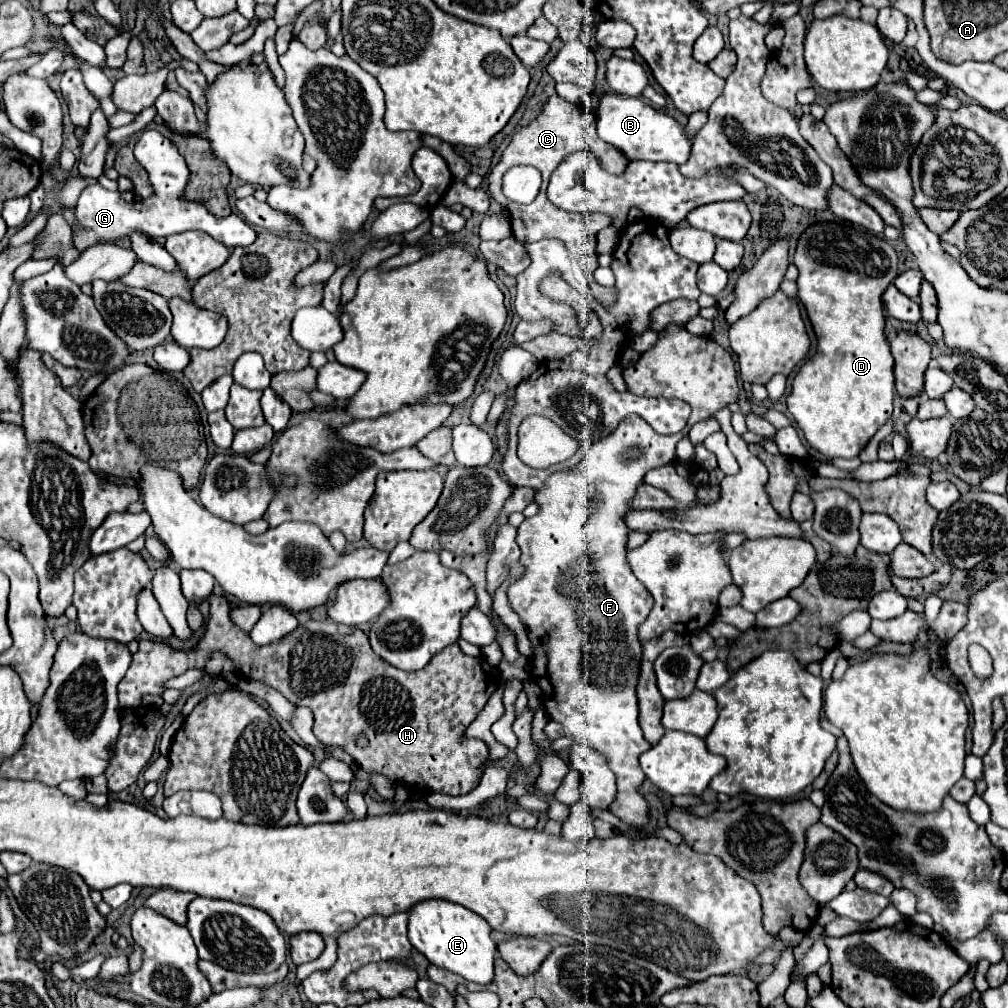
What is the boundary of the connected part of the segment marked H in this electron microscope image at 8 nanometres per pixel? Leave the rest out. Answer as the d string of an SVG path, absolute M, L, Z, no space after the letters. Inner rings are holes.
M211 599L207 629L199 639L193 651L173 649L171 645L157 641L153 637L139 641L139 651L133 655L133 661L119 683L119 705L121 707L141 707L143 695L161 697L165 691L165 683L173 677L179 677L191 667L205 667L215 651L225 653L237 667L239 679L261 681L279 693L283 693L291 703L305 705L313 711L315 723L313 733L325 745L335 745L347 751L355 763L371 773L383 773L391 781L405 779L409 785L423 791L437 791L447 795L463 795L477 787L481 779L481 765L487 761L487 743L483 739L465 739L465 729L473 723L473 719L483 711L491 693L499 687L499 669L489 665L483 657L467 657L457 643L445 647L445 651L437 653L423 669L419 671L403 671L397 669L379 655L373 655L369 647L367 635L359 627L349 627L333 621L309 621L299 625L293 633L285 635L281 641L269 645L255 645L247 633L239 627L233 627L229 619L229 605L225 599ZM359 731L369 735L369 745L365 749L357 747L355 739Z

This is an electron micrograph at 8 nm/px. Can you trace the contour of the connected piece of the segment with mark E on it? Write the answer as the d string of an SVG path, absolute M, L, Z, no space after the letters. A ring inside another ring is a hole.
M427 899L409 909L407 931L411 945L433 965L445 967L467 981L481 985L487 985L493 979L493 961L497 949L495 941L491 939L491 927L477 913L445 899Z

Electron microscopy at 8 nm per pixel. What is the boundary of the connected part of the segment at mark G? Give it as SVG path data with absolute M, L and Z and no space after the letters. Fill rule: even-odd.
M151 129L143 131L133 153L135 153L137 161L147 169L155 195L151 199L137 201L131 191L127 191L127 193L107 191L99 183L83 189L83 193L79 195L77 207L75 207L77 225L73 227L73 243L79 251L85 251L87 247L91 247L103 239L113 241L113 239L127 237L133 231L139 231L139 233L145 233L147 237L157 239L157 237L169 237L175 233L183 233L189 229L199 229L199 231L209 233L213 239L221 241L229 249L237 247L237 245L251 245L257 239L255 229L235 213L219 219L219 217L211 215L199 203L179 201L183 187L187 183L187 177L189 177L189 169L187 169L185 159L179 155L175 143L165 139L159 131L151 131Z

